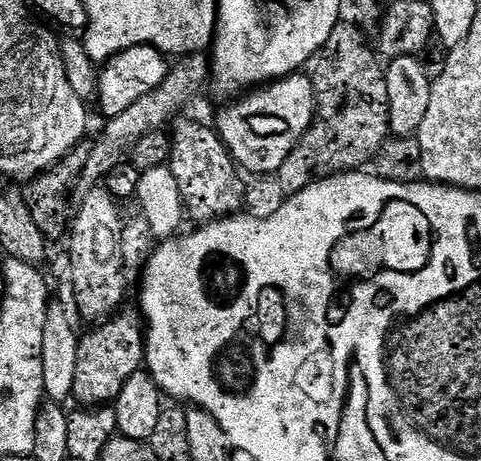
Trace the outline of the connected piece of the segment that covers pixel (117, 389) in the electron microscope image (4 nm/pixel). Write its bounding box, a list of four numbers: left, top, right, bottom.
[73,309,147,408]

